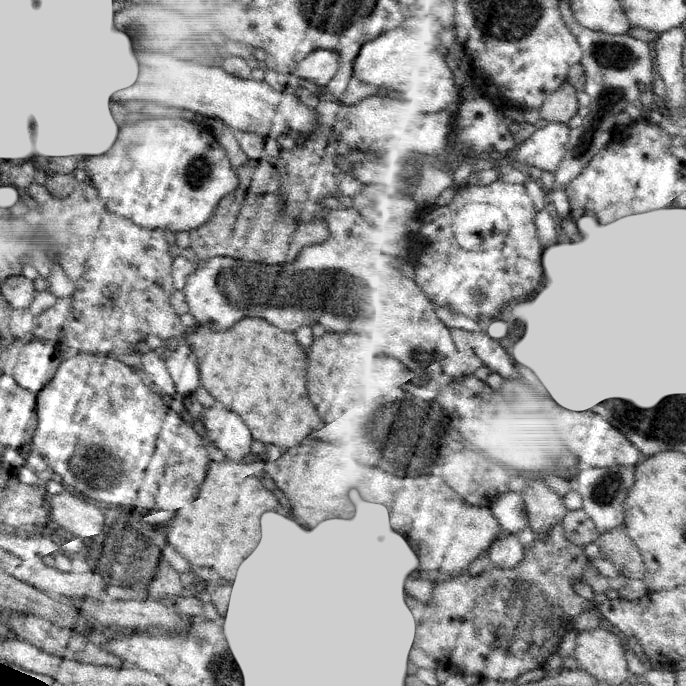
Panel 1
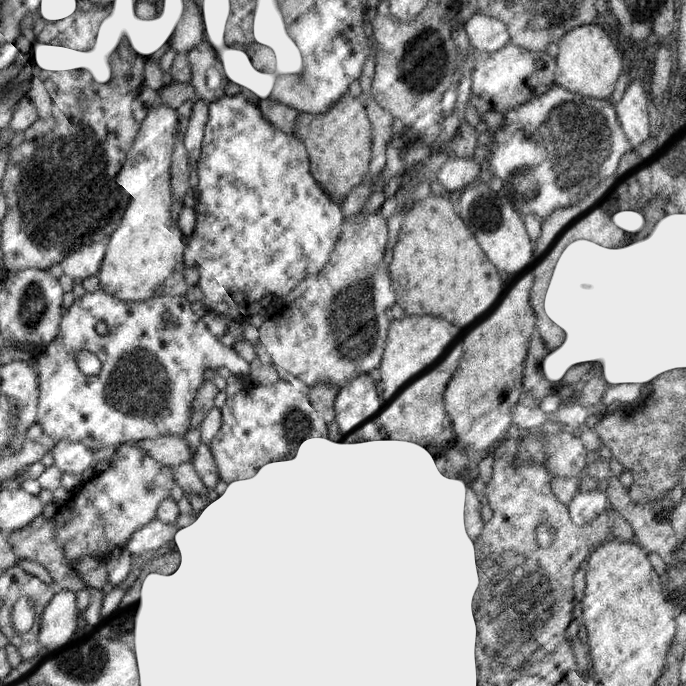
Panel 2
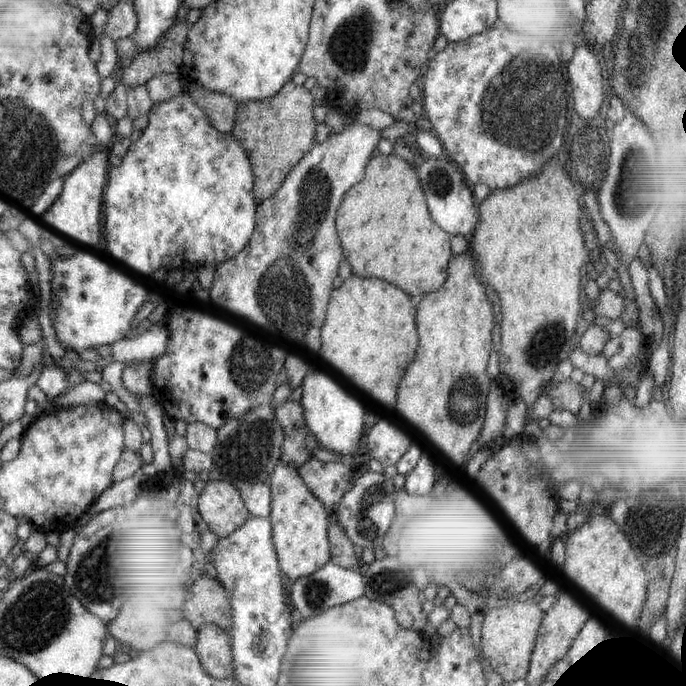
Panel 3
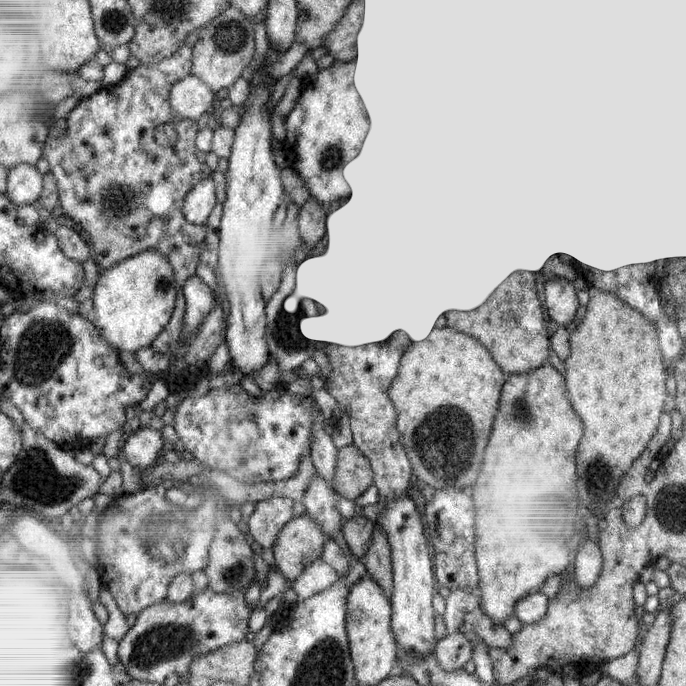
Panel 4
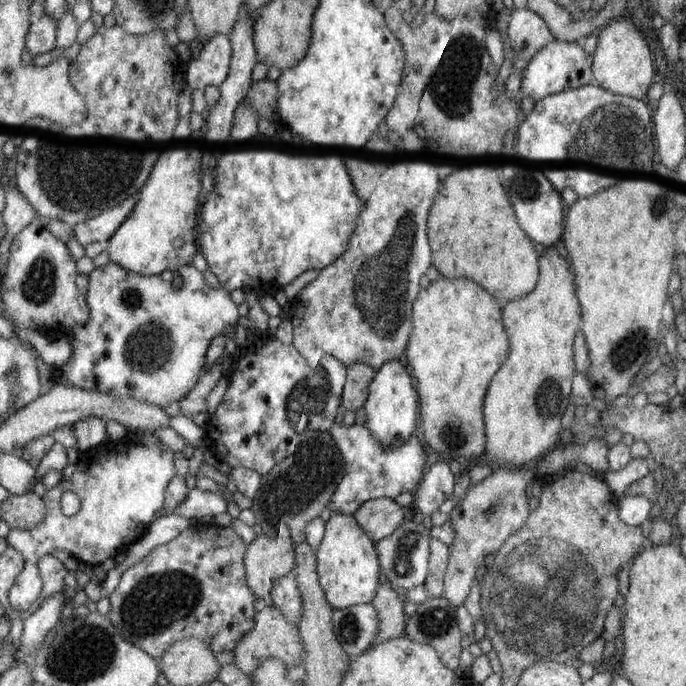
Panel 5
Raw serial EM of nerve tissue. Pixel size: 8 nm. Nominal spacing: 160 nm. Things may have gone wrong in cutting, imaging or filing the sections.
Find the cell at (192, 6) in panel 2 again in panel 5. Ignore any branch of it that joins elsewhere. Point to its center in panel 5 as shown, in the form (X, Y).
(212, 66)

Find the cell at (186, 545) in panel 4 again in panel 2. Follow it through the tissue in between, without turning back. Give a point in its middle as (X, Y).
(105, 512)

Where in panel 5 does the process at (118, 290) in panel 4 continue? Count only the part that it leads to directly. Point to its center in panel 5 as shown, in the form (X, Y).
(159, 235)

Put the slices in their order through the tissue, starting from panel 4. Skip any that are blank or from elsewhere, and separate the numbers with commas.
4, 1, 3, 5, 2

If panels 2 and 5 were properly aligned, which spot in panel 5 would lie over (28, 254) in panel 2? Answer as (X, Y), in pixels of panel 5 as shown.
(45, 217)

